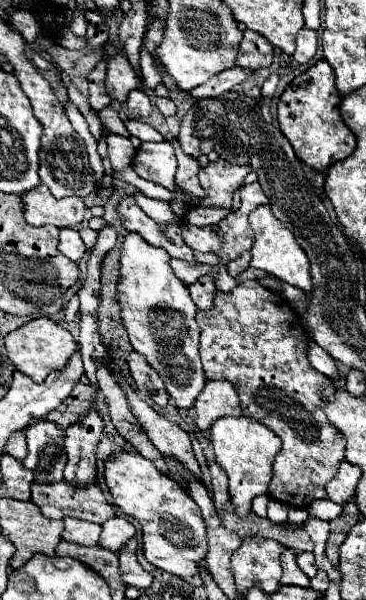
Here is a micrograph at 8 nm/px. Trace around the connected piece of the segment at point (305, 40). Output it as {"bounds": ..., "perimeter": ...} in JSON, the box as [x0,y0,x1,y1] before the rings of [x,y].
{"bounds":[294,27,317,64],"perimeter":[[[303,27],[297,34],[296,52],[294,52],[294,60],[298,64],[306,64],[317,50],[317,35],[316,32]]]}

